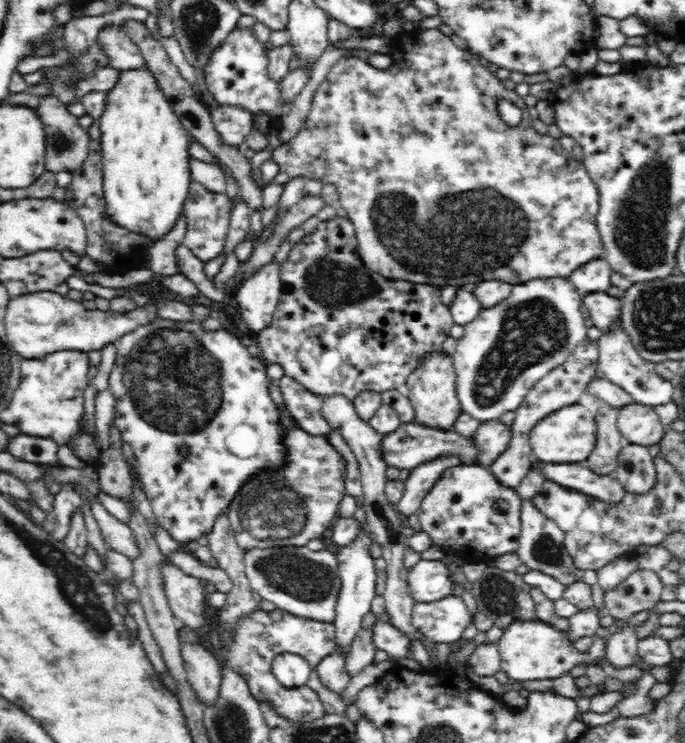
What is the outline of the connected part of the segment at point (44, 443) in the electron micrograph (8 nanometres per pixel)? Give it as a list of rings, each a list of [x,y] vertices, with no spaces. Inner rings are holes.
[[[20,433],[11,438],[8,452],[16,458],[37,465],[51,465],[58,463],[58,444],[51,439],[44,439]]]

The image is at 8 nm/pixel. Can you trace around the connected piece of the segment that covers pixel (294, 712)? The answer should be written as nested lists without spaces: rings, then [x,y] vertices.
[[[282,609],[248,614],[240,620],[232,645],[220,652],[221,661],[233,666],[249,684],[250,692],[260,704],[267,702],[283,718],[293,722],[312,722],[326,714],[319,696],[307,685],[296,688],[283,686],[272,673],[274,658],[280,654],[298,654],[306,659],[312,670],[317,670],[322,658],[337,651],[334,623],[325,623],[306,617],[296,616]]]

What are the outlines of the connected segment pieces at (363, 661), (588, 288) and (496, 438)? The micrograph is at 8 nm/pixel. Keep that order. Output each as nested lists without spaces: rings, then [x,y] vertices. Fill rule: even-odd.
[[[371,612],[362,618],[361,629],[358,630],[350,644],[350,650],[345,658],[346,673],[350,677],[369,666],[374,660],[375,653],[378,652],[371,640],[371,624],[375,618],[376,616]]]
[[[605,258],[591,260],[572,271],[570,282],[578,289],[578,293],[587,296],[594,291],[606,291],[610,283],[610,265]]]
[[[500,419],[483,421],[475,432],[475,438],[477,445],[484,450],[484,454],[475,459],[472,464],[490,466],[497,456],[508,449],[512,439],[511,427]]]

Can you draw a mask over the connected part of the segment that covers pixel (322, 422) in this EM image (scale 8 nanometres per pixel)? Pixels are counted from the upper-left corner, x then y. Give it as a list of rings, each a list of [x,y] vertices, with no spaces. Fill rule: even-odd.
[[[283,375],[277,382],[284,398],[286,412],[295,419],[298,427],[311,436],[328,439],[332,427],[322,416],[324,397],[310,392],[301,381]]]

